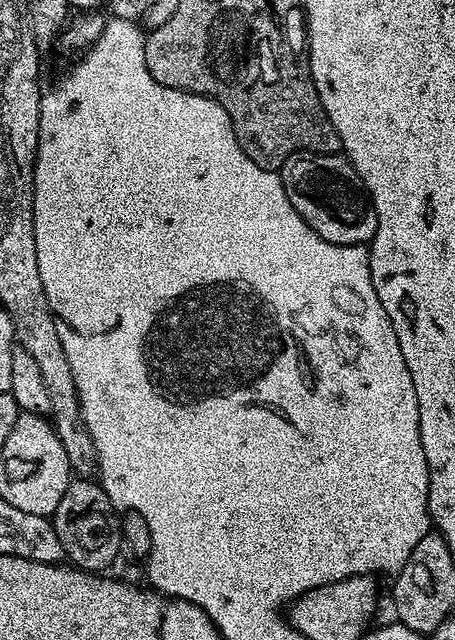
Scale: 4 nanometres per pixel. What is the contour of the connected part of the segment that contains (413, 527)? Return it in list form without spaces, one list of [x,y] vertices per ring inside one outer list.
[[[115,17],[115,18],[113,18],[113,19],[112,19],[112,21],[110,21],[110,20],[108,20],[108,21],[107,21],[107,22],[106,22],[106,24],[104,24],[104,26],[103,26],[103,34],[101,34],[101,35],[100,35],[100,36],[99,36],[99,38],[98,38],[98,39],[97,39],[97,40],[96,40],[96,41],[94,41],[94,42],[93,42],[93,43],[92,43],[92,44],[91,44],[91,45],[90,45],[90,46],[89,46],[89,48],[88,48],[88,49],[87,49],[87,50],[86,50],[86,52],[84,52],[84,53],[83,53],[83,54],[82,54],[82,56],[80,56],[80,57],[83,57],[83,56],[84,56],[84,57],[83,57],[83,58],[81,58],[81,59],[80,59],[80,61],[79,61],[79,62],[77,62],[77,63],[76,63],[76,65],[75,65],[75,66],[73,66],[73,67],[72,67],[72,69],[71,69],[71,70],[69,70],[69,71],[68,71],[68,73],[67,73],[67,74],[65,74],[65,75],[64,75],[64,77],[63,77],[63,78],[61,78],[61,79],[60,79],[60,81],[59,81],[59,82],[57,82],[57,83],[56,83],[56,85],[55,85],[55,86],[53,86],[53,87],[52,87],[52,89],[51,89],[51,90],[49,90],[49,91],[48,91],[48,93],[47,93],[47,90],[46,90],[46,92],[44,92],[44,93],[43,93],[43,94],[42,94],[42,96],[40,96],[40,98],[39,98],[39,149],[38,149],[38,151],[36,151],[36,153],[35,153],[35,214],[34,214],[34,215],[33,215],[33,223],[34,223],[34,224],[35,224],[35,242],[36,242],[36,243],[37,243],[37,271],[41,271],[41,287],[45,287],[45,299],[49,299],[49,307],[50,307],[50,308],[51,308],[51,314],[53,314],[53,316],[55,316],[55,322],[56,322],[56,323],[57,323],[57,335],[61,335],[61,347],[65,347],[65,359],[69,359],[69,368],[70,368],[70,369],[72,369],[72,371],[73,371],[73,383],[77,383],[77,395],[78,395],[78,396],[79,396],[79,406],[80,406],[80,407],[81,407],[81,415],[82,415],[82,416],[83,416],[83,418],[84,418],[84,419],[85,419],[85,427],[89,427],[89,435],[93,435],[93,447],[97,447],[97,459],[96,459],[96,460],[95,460],[95,464],[96,464],[96,466],[97,466],[97,480],[98,480],[98,482],[99,482],[99,484],[100,484],[100,485],[102,485],[102,487],[103,487],[103,490],[105,490],[105,491],[106,491],[106,492],[107,492],[107,494],[108,494],[108,495],[109,495],[109,499],[110,499],[110,500],[111,500],[111,502],[112,502],[112,503],[114,503],[114,505],[115,505],[115,508],[116,508],[116,510],[119,510],[119,511],[130,511],[130,512],[132,512],[132,513],[139,513],[139,514],[140,514],[140,515],[142,515],[142,516],[143,516],[143,518],[145,518],[145,519],[146,519],[146,521],[147,521],[147,522],[148,522],[148,523],[149,523],[149,531],[150,531],[150,532],[151,532],[151,534],[152,534],[152,535],[153,535],[153,543],[152,543],[152,544],[151,544],[151,556],[150,556],[150,557],[148,557],[148,558],[146,558],[146,561],[145,561],[145,565],[147,565],[147,577],[148,577],[148,579],[149,579],[149,580],[151,580],[151,581],[152,581],[152,582],[151,582],[151,581],[148,581],[148,582],[150,582],[150,584],[151,584],[151,585],[152,585],[152,586],[154,586],[154,588],[155,588],[155,589],[156,589],[156,590],[158,590],[158,592],[160,592],[160,593],[162,593],[162,594],[163,594],[163,596],[164,596],[164,597],[170,597],[170,598],[172,598],[172,599],[174,599],[174,600],[176,600],[176,601],[188,601],[188,602],[189,602],[189,603],[193,603],[193,604],[194,604],[194,605],[196,605],[196,606],[197,606],[197,607],[201,607],[201,608],[202,608],[202,609],[203,609],[203,610],[204,610],[204,611],[205,611],[205,615],[209,615],[209,619],[210,619],[210,620],[211,620],[211,622],[212,622],[212,623],[213,623],[213,624],[216,624],[216,623],[218,623],[218,622],[219,622],[219,609],[235,609],[235,593],[292,593],[292,594],[293,594],[293,595],[294,595],[294,596],[295,596],[295,598],[297,598],[297,597],[299,597],[299,596],[301,596],[301,595],[302,595],[302,593],[307,593],[307,592],[308,592],[308,591],[309,591],[309,590],[310,590],[310,589],[315,589],[315,588],[316,588],[316,587],[317,587],[317,586],[318,586],[318,585],[327,585],[327,584],[329,584],[329,582],[331,582],[331,581],[340,581],[340,580],[341,580],[341,579],[345,579],[345,578],[346,578],[346,577],[353,577],[353,576],[356,576],[356,575],[379,575],[379,572],[383,572],[383,573],[391,573],[391,574],[390,574],[390,575],[395,575],[395,574],[398,574],[398,572],[399,572],[399,570],[400,570],[400,569],[402,569],[402,567],[403,567],[403,564],[404,564],[404,563],[405,563],[405,562],[407,562],[407,560],[408,560],[408,559],[409,559],[409,555],[410,555],[410,554],[411,554],[411,552],[412,552],[412,551],[413,551],[413,547],[417,547],[417,543],[421,543],[421,539],[425,539],[425,535],[426,535],[426,534],[427,534],[427,533],[430,533],[430,532],[432,532],[432,529],[433,529],[433,526],[432,526],[432,523],[431,523],[431,512],[430,512],[430,511],[429,511],[429,507],[428,507],[428,506],[427,506],[427,497],[428,497],[428,496],[429,496],[429,494],[430,494],[430,493],[431,493],[431,484],[430,484],[430,483],[429,483],[429,467],[428,467],[428,466],[427,466],[427,460],[426,460],[426,459],[425,459],[425,451],[424,451],[424,450],[423,450],[423,448],[422,448],[422,447],[421,447],[421,423],[420,423],[420,422],[419,422],[419,404],[418,404],[418,403],[417,403],[417,391],[416,391],[416,390],[415,390],[415,388],[414,388],[414,387],[413,387],[413,375],[409,375],[409,367],[405,367],[405,355],[401,355],[401,343],[397,343],[397,331],[393,331],[393,323],[392,323],[392,322],[391,322],[391,320],[390,320],[390,319],[389,319],[389,315],[388,315],[388,314],[387,314],[387,312],[386,312],[386,311],[385,311],[385,307],[381,307],[381,299],[377,299],[377,291],[376,291],[376,290],[375,290],[375,288],[374,288],[374,287],[373,287],[373,279],[372,279],[372,278],[371,278],[371,250],[370,250],[370,248],[368,248],[368,246],[367,246],[367,245],[366,245],[366,244],[361,244],[361,245],[338,245],[338,244],[337,244],[337,243],[329,243],[329,242],[328,242],[328,241],[326,241],[326,240],[325,240],[325,239],[321,239],[321,235],[317,235],[317,231],[313,231],[313,227],[309,227],[309,223],[305,223],[305,219],[301,219],[301,215],[297,215],[297,211],[296,211],[296,210],[295,210],[295,208],[294,208],[294,207],[293,207],[293,203],[289,203],[289,195],[285,195],[285,187],[284,187],[284,186],[283,186],[283,181],[282,181],[282,180],[281,180],[281,179],[280,179],[280,177],[279,177],[279,175],[278,175],[278,172],[276,172],[276,170],[274,170],[274,169],[262,169],[262,168],[261,168],[261,167],[257,167],[257,163],[253,163],[253,159],[249,159],[249,155],[245,155],[245,151],[244,151],[244,150],[243,150],[243,149],[242,149],[242,147],[240,147],[240,146],[239,146],[239,140],[238,140],[238,139],[237,139],[237,135],[236,135],[236,134],[235,134],[235,128],[233,128],[233,126],[231,126],[231,120],[230,120],[230,119],[229,119],[229,115],[228,115],[228,114],[227,114],[227,112],[226,112],[226,111],[225,111],[225,107],[221,107],[221,103],[217,103],[217,102],[216,102],[216,101],[215,101],[215,100],[214,100],[214,99],[213,99],[213,98],[211,98],[211,97],[202,97],[202,96],[201,96],[201,94],[199,94],[199,93],[190,93],[190,92],[189,92],[189,91],[185,91],[185,90],[184,90],[184,89],[174,89],[174,88],[173,88],[173,87],[165,87],[165,86],[164,86],[164,85],[162,85],[162,84],[161,84],[161,83],[157,83],[157,82],[156,82],[156,81],[155,81],[155,80],[154,80],[154,79],[153,79],[153,75],[149,75],[149,67],[148,67],[148,66],[147,66],[147,64],[146,64],[146,63],[145,63],[145,43],[146,43],[146,42],[147,42],[147,38],[146,38],[146,36],[145,36],[145,33],[144,33],[144,30],[143,30],[143,29],[142,29],[142,28],[140,28],[140,26],[139,26],[139,25],[138,25],[138,24],[136,24],[136,25],[137,25],[137,26],[135,26],[135,25],[134,25],[134,23],[133,23],[133,22],[131,22],[131,21],[126,21],[126,19],[125,19],[125,18],[123,18],[123,17]]]

